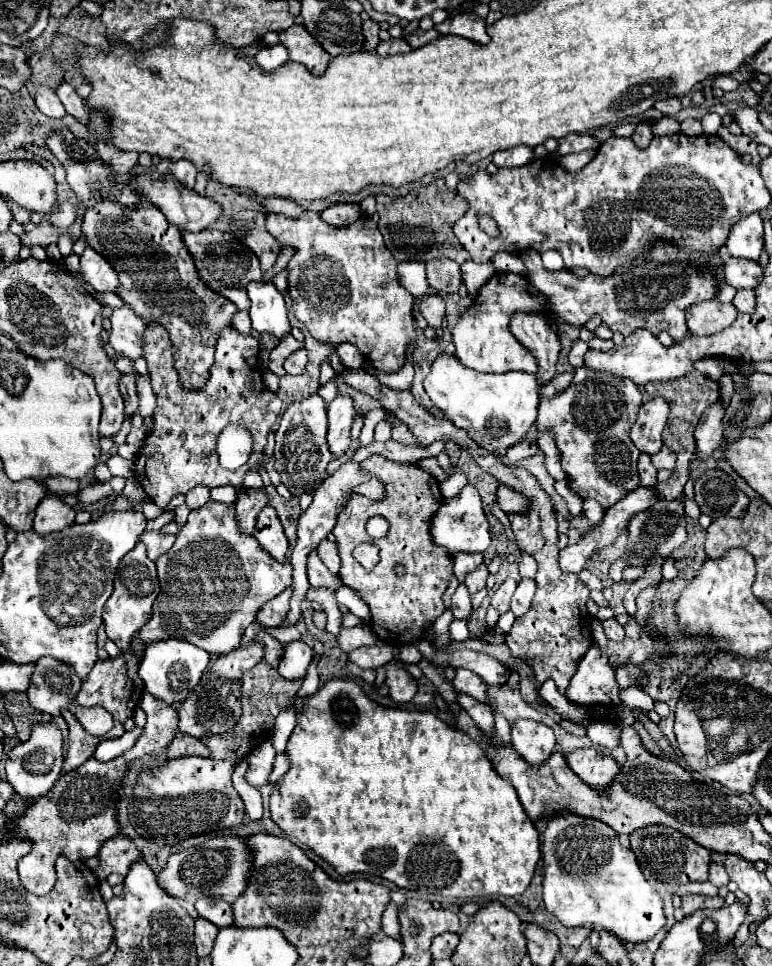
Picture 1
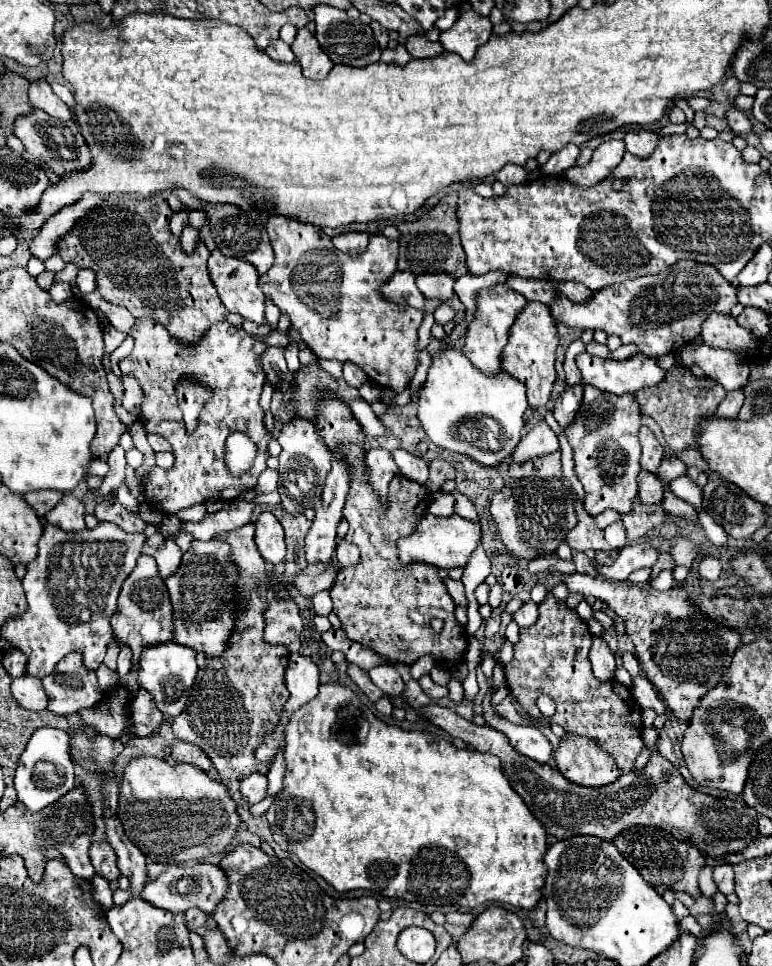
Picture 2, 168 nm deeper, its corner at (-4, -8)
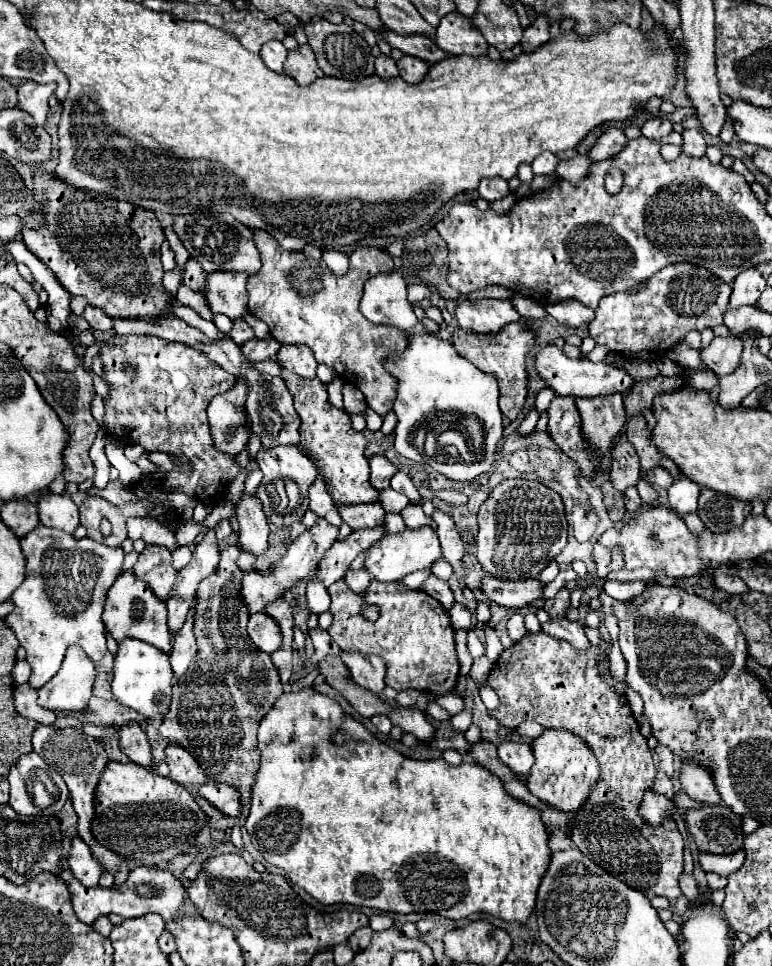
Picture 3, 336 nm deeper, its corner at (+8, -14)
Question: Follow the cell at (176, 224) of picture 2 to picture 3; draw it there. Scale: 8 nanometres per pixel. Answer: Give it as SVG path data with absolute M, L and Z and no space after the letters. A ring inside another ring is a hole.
M169 242L161 244L161 262L163 262L163 270L165 272L175 268L175 256L173 256L173 250L169 248Z

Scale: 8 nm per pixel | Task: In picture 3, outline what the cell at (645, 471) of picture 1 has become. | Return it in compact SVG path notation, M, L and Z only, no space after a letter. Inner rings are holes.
M635 486L627 488L623 496L625 496L625 508L627 508L627 512L629 512L629 514L635 514L635 512L641 508L641 498L639 498L639 494L637 494L637 488L635 488Z

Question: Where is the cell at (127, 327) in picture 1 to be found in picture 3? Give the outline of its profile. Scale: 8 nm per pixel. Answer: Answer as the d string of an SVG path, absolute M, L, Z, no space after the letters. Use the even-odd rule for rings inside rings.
M87 306L85 312L83 312L85 320L89 322L89 326L93 330L101 330L101 332L109 332L113 328L113 320L99 308L93 308L93 306Z

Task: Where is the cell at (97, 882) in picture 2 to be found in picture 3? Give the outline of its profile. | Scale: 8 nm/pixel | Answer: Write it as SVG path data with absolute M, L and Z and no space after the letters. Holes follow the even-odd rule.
M61 864L61 872L57 872L57 876L67 884L69 894L71 894L71 904L75 908L75 914L81 922L93 926L95 920L99 916L109 916L109 914L119 914L123 918L139 918L145 916L149 912L157 912L161 914L161 918L165 922L171 922L181 904L183 904L183 896L185 896L185 888L181 886L181 882L167 870L159 870L159 868L145 868L139 866L135 868L129 878L121 884L121 886L111 886L111 888L85 888L75 876L73 872L69 872L67 864Z

